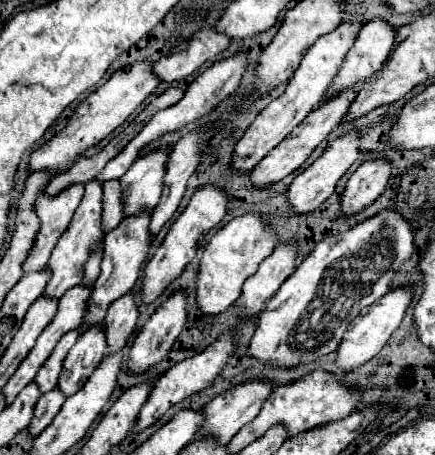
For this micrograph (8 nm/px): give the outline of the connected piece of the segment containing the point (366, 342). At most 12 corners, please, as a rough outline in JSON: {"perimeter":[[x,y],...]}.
{"perimeter":[[412,287],[366,307],[336,349],[342,373],[370,361],[398,329]]}

